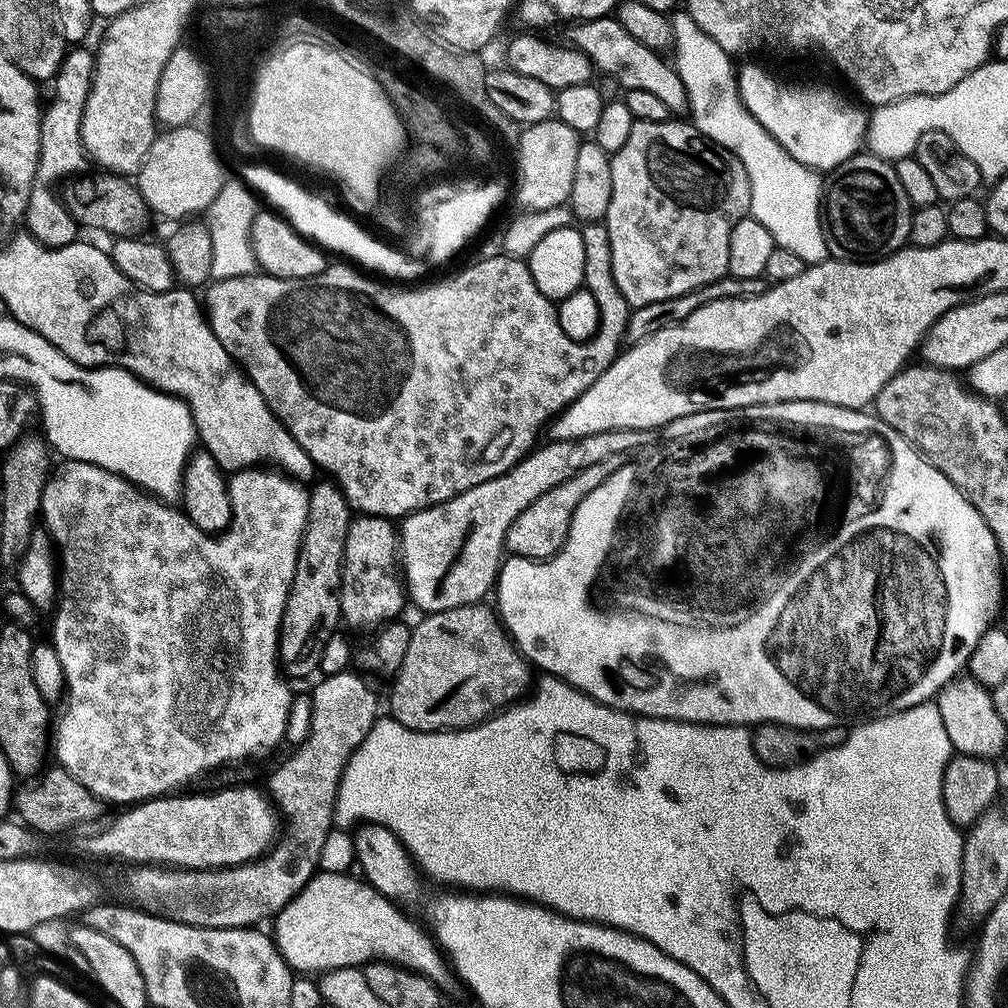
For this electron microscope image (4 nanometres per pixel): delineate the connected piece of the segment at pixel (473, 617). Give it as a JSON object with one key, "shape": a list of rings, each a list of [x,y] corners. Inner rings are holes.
{"shape":[[[487,603],[471,604],[465,608],[455,608],[449,612],[437,612],[435,614],[425,615],[424,621],[420,625],[415,625],[412,633],[412,641],[410,642],[410,651],[406,653],[406,662],[402,662],[402,670],[394,677],[396,684],[392,688],[392,712],[391,715],[401,724],[415,732],[446,732],[449,730],[467,730],[476,728],[480,724],[485,724],[487,720],[491,720],[493,716],[499,716],[505,708],[513,707],[525,699],[529,695],[530,689],[533,687],[534,675],[533,669],[530,667],[520,649],[512,643],[511,636],[508,635],[499,615],[495,611],[488,609]]]}

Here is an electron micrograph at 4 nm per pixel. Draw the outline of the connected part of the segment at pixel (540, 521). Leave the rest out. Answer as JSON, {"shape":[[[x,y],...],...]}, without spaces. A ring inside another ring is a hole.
{"shape":[[[625,457],[606,458],[606,462],[598,462],[596,465],[590,466],[590,470],[582,470],[582,474],[574,474],[574,478],[570,478],[570,482],[562,482],[562,486],[550,490],[550,494],[542,494],[542,498],[538,498],[538,502],[534,502],[534,506],[530,506],[530,510],[526,510],[526,514],[522,514],[522,518],[518,518],[518,522],[514,522],[514,526],[510,526],[507,551],[513,557],[525,560],[541,562],[551,560],[564,549],[578,506],[582,506],[582,502],[586,498],[590,498],[590,494],[594,494],[594,490],[598,490],[598,486],[602,486],[602,482],[606,482],[606,478],[610,478],[624,467],[626,467]]]}

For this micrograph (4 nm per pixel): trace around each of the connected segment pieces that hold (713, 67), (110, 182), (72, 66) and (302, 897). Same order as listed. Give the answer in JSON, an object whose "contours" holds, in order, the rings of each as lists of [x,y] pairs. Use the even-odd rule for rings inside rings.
{"contours":[[[[676,10],[671,13],[670,16],[671,24],[673,28],[673,45],[674,53],[676,52],[676,60],[674,59],[674,67],[677,72],[680,73],[682,82],[686,86],[688,91],[688,106],[690,109],[690,120],[691,123],[695,124],[696,128],[702,135],[708,137],[709,141],[713,144],[717,144],[725,153],[734,155],[740,159],[740,164],[742,167],[743,175],[747,176],[750,186],[752,187],[752,202],[750,205],[750,216],[751,219],[762,222],[762,226],[766,226],[766,230],[770,230],[770,234],[775,238],[777,245],[779,247],[790,250],[791,253],[796,254],[800,258],[804,259],[808,266],[814,264],[823,264],[829,259],[830,253],[828,251],[828,243],[824,237],[824,222],[822,219],[822,197],[824,194],[825,185],[822,183],[821,173],[806,167],[802,162],[798,162],[792,155],[790,155],[786,149],[779,144],[773,136],[764,129],[752,116],[750,110],[746,105],[744,105],[744,99],[740,96],[740,82],[738,79],[737,69],[734,67],[732,69],[732,64],[734,64],[733,57],[726,54],[726,50],[722,50],[722,46],[718,46],[718,42],[714,42],[714,38],[710,38],[710,34],[706,34],[706,30],[702,30],[702,26],[698,26],[698,22],[694,22],[692,15],[686,10]]],[[[112,174],[104,177],[105,180],[80,178],[67,185],[69,188],[62,192],[62,199],[68,205],[72,217],[81,229],[93,228],[96,232],[109,232],[112,238],[132,238],[143,233],[140,231],[148,224],[150,209],[140,189],[124,178],[117,178]]],[[[72,50],[65,55],[64,64],[55,73],[56,93],[52,96],[52,105],[47,105],[42,122],[42,150],[36,180],[64,180],[81,175],[84,167],[90,164],[83,142],[83,118],[87,102],[95,82],[97,57],[84,50]]],[[[321,871],[275,917],[276,948],[293,973],[323,974],[383,962],[417,972],[441,990],[448,990],[452,980],[454,984],[452,965],[433,933],[411,920],[397,901],[389,900],[371,884],[353,876]]]]}

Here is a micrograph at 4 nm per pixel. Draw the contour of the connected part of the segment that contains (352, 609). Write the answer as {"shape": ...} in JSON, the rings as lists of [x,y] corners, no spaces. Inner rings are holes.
{"shape":[[[357,515],[349,528],[349,537],[346,538],[344,568],[341,570],[341,614],[343,623],[356,632],[375,633],[384,627],[399,621],[404,607],[409,607],[410,597],[406,591],[406,581],[402,575],[401,565],[398,563],[400,538],[398,528],[393,521],[383,520],[377,516]]]}

